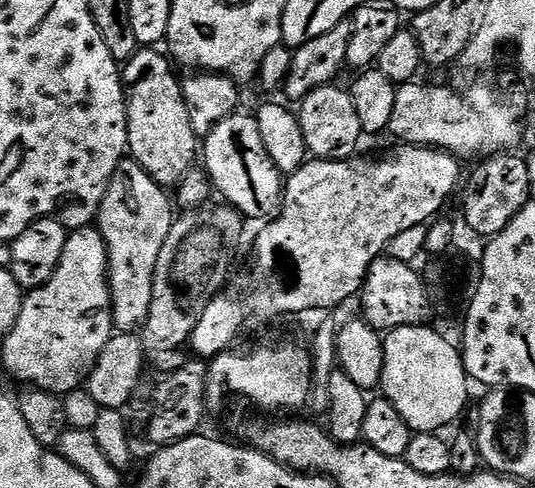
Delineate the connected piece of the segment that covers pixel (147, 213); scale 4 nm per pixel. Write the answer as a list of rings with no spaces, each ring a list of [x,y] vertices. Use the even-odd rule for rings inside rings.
[[[127,157],[120,161],[120,165],[116,169],[116,173],[112,173],[112,177],[110,178],[110,184],[108,185],[108,189],[104,193],[104,201],[102,202],[102,204],[100,205],[100,209],[98,210],[96,226],[98,228],[98,231],[102,234],[102,240],[104,240],[106,243],[106,252],[108,253],[108,261],[110,262],[110,270],[108,274],[110,277],[110,304],[112,305],[112,309],[114,310],[114,326],[115,328],[117,328],[119,332],[124,334],[138,335],[140,332],[142,332],[142,330],[144,329],[144,325],[148,321],[148,313],[152,309],[152,281],[154,280],[154,274],[156,273],[156,261],[160,257],[160,249],[164,249],[164,241],[168,241],[168,233],[172,229],[172,225],[174,224],[176,218],[176,210],[174,211],[175,204],[172,202],[172,199],[171,199],[172,204],[170,204],[170,199],[166,195],[169,195],[167,188],[161,187],[156,181],[152,181],[152,177],[148,177],[148,173],[144,173],[144,169],[140,166],[139,163],[137,163],[137,161]]]

